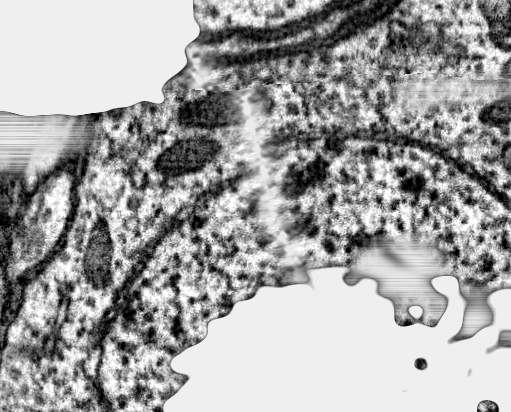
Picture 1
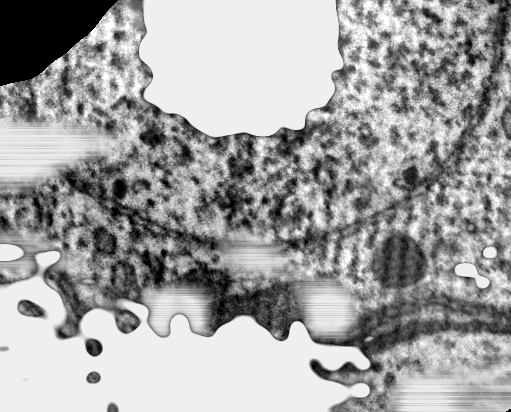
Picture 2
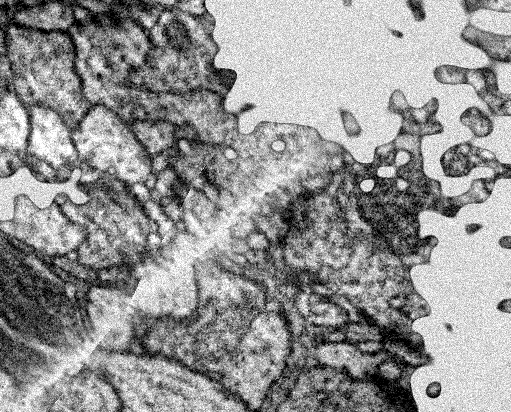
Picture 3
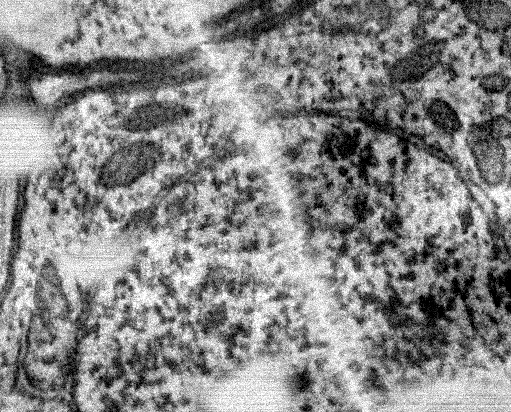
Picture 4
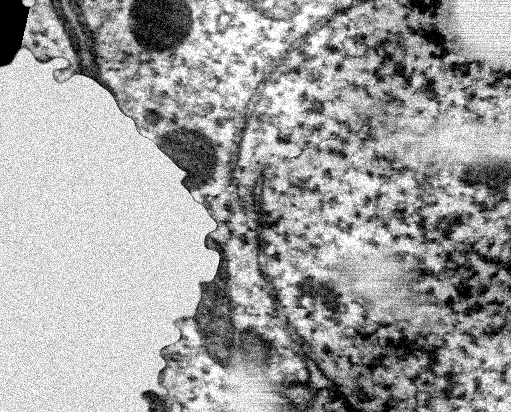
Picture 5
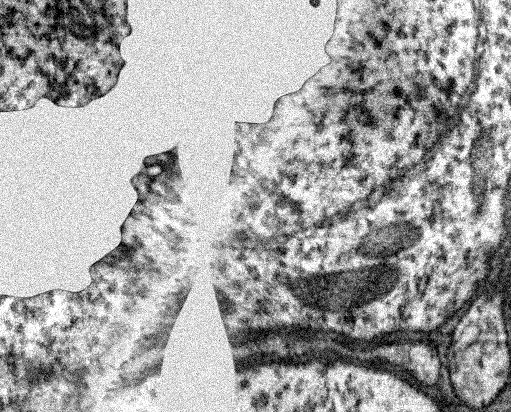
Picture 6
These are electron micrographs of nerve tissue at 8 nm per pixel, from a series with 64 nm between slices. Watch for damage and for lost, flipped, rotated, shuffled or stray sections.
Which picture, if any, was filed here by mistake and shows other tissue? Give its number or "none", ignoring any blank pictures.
3

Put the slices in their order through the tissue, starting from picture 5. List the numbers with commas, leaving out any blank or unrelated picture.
5, 2, 6, 1, 4

